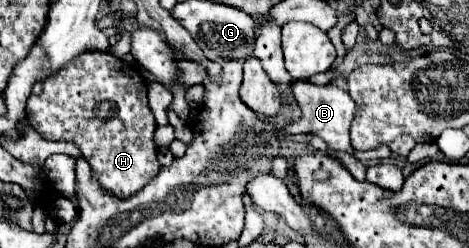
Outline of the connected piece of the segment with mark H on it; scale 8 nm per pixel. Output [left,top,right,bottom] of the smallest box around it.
[27,52,161,198]

